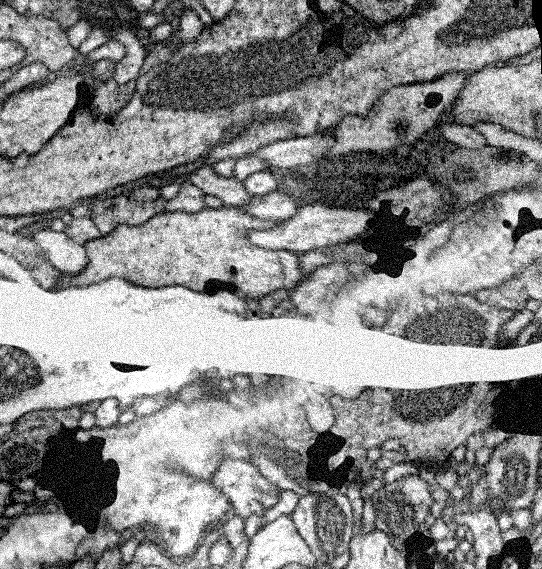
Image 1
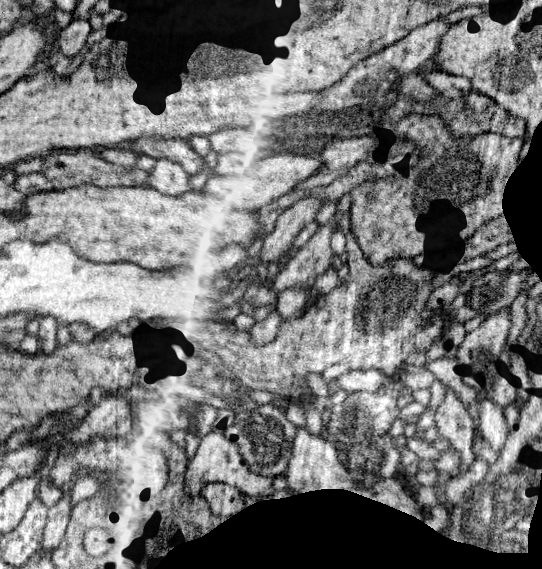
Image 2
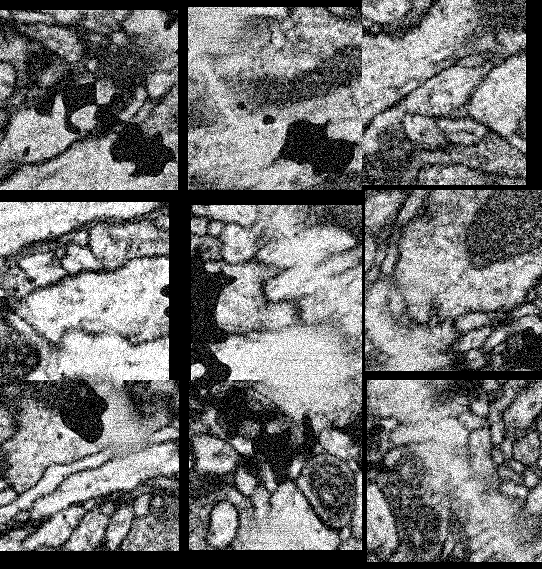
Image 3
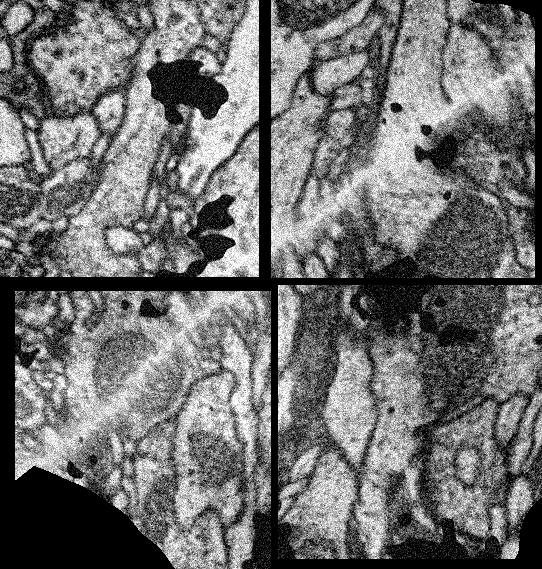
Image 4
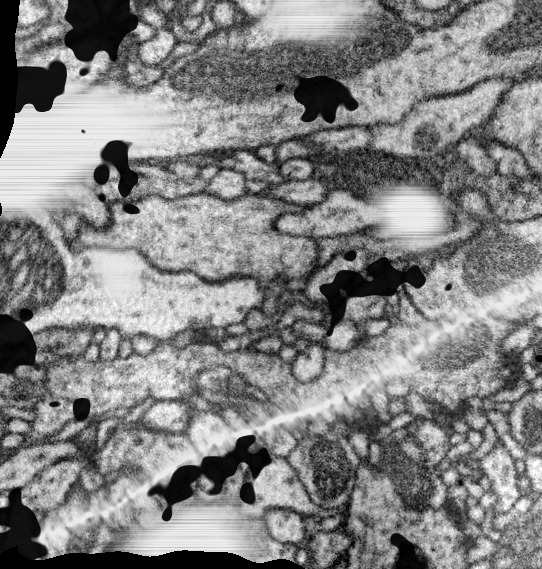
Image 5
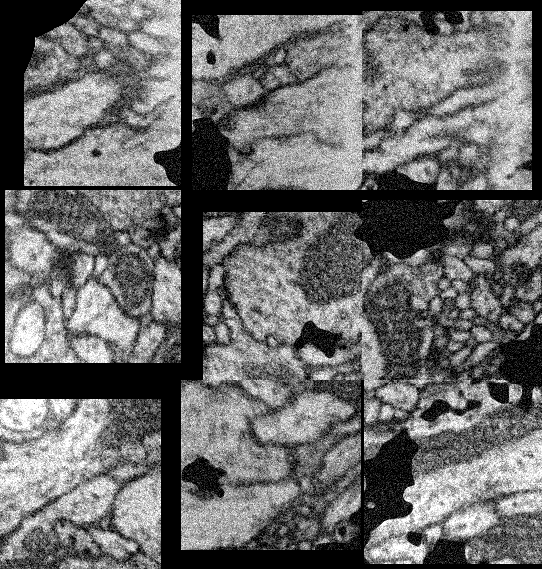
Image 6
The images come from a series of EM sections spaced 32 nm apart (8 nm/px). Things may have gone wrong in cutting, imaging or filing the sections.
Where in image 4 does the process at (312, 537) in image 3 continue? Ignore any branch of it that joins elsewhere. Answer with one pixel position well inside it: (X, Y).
(3, 132)

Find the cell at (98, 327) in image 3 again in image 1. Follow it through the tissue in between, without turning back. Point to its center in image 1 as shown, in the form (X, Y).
(201, 252)

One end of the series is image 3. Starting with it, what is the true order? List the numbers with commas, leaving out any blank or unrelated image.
3, 6, 2, 5, 1, 4

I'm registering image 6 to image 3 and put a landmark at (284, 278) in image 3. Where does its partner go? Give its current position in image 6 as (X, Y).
(267, 421)

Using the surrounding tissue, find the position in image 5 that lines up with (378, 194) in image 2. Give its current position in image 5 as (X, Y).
(431, 261)

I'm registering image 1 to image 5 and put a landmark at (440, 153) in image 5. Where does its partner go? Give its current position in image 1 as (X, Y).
(418, 137)

